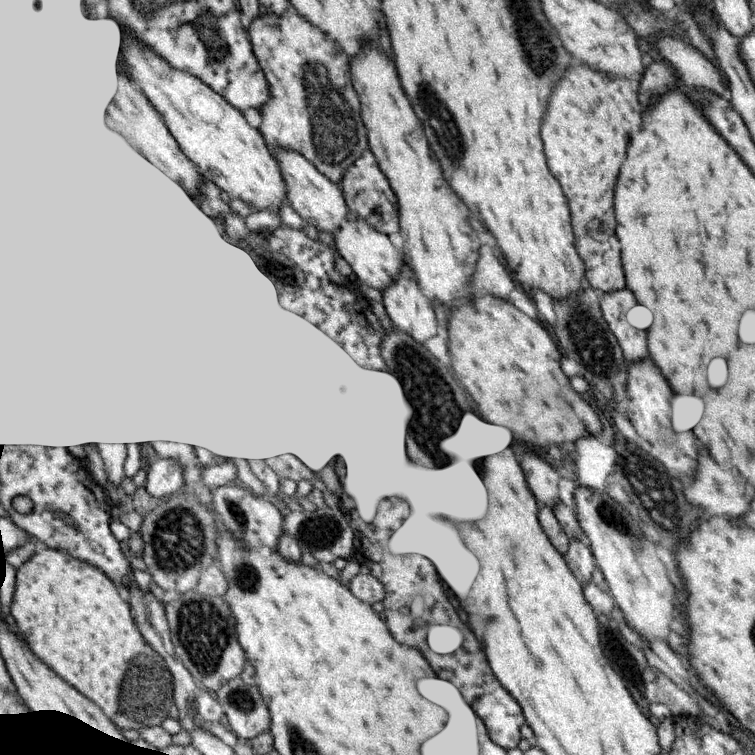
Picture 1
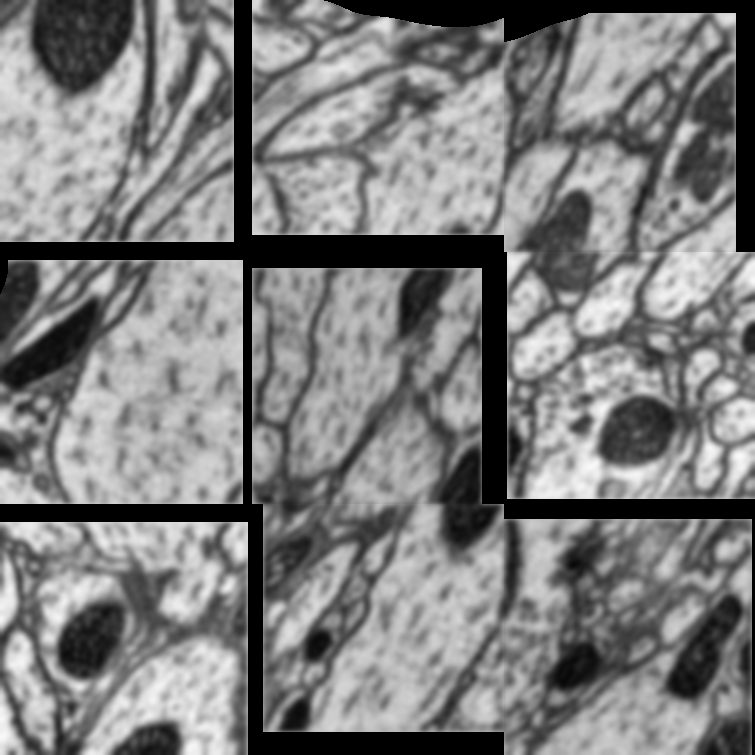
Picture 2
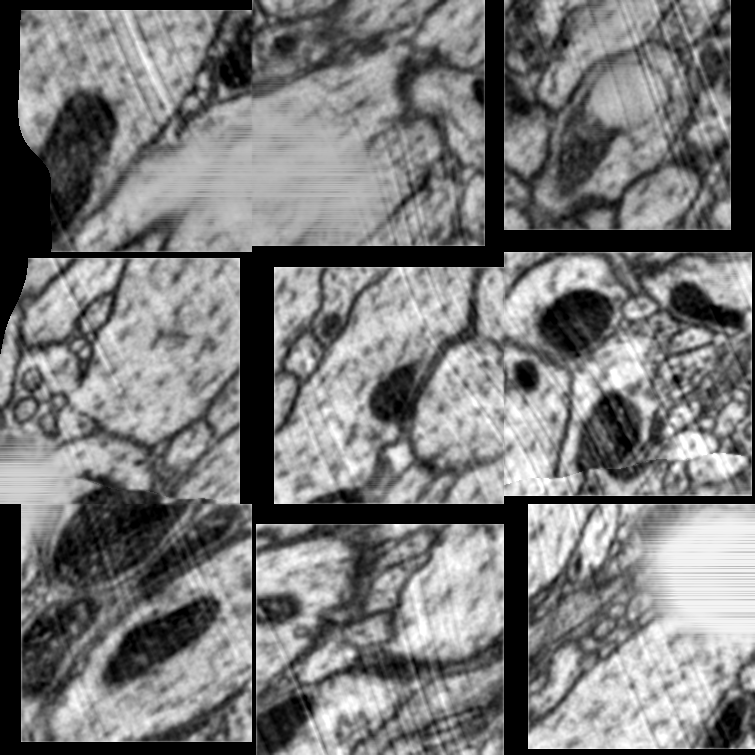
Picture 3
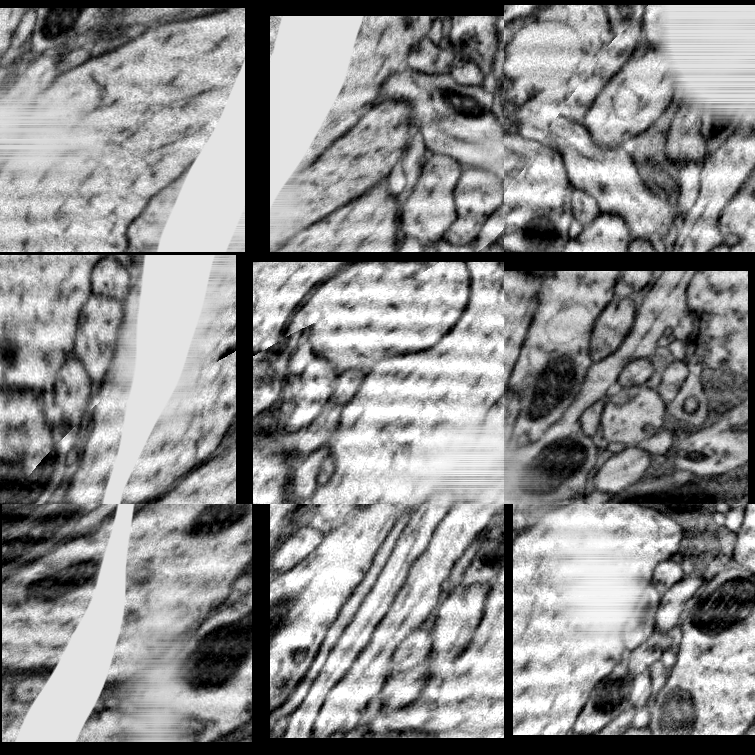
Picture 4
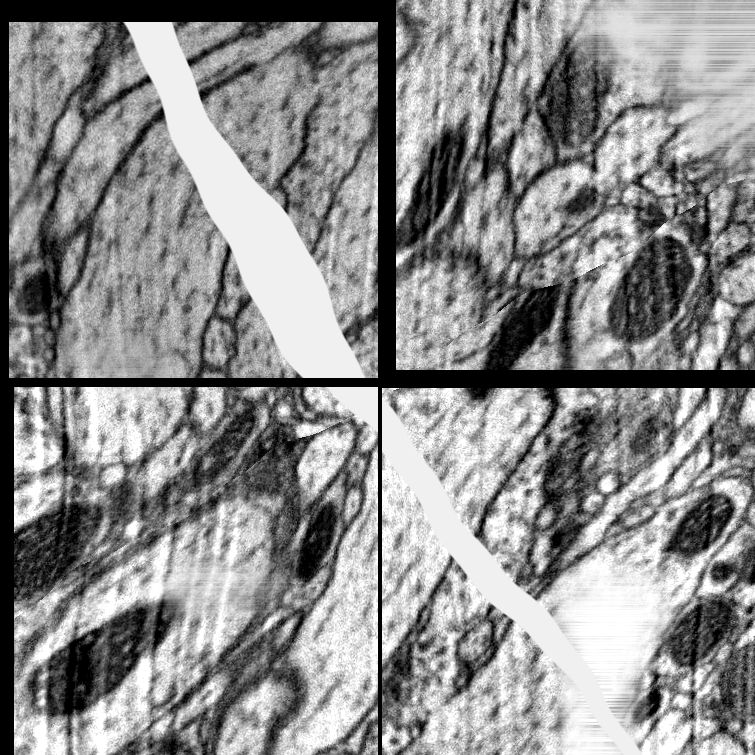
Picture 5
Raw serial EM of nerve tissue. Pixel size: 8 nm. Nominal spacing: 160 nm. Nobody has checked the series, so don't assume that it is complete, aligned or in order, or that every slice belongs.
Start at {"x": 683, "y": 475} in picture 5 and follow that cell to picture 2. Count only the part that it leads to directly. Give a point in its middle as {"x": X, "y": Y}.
{"x": 685, "y": 613}

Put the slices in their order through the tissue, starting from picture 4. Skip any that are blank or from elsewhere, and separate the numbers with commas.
4, 3, 5, 2, 1

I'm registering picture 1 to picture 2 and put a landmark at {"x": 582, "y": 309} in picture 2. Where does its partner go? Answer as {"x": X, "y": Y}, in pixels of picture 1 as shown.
{"x": 312, "y": 177}

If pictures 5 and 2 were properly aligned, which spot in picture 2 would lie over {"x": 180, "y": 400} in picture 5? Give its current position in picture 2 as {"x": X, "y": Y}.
{"x": 215, "y": 490}

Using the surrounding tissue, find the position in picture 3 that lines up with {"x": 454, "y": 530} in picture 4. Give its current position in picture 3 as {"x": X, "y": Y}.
{"x": 537, "y": 639}

